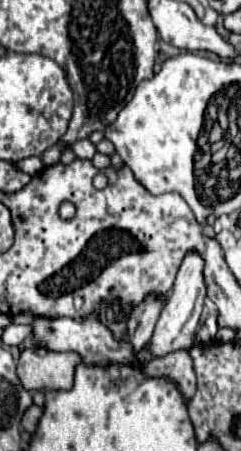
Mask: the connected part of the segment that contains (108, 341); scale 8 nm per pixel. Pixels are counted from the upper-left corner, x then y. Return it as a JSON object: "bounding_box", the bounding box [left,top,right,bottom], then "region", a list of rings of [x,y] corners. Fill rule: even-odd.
{"bounding_box":[33,312,135,364],"region":[[[91,312],[85,318],[55,318],[55,320],[43,320],[37,318],[33,322],[33,334],[37,338],[39,346],[53,348],[55,352],[77,352],[85,364],[107,364],[107,362],[135,362],[133,346],[129,340],[121,338],[117,340],[113,332],[101,322],[97,312]]]}

